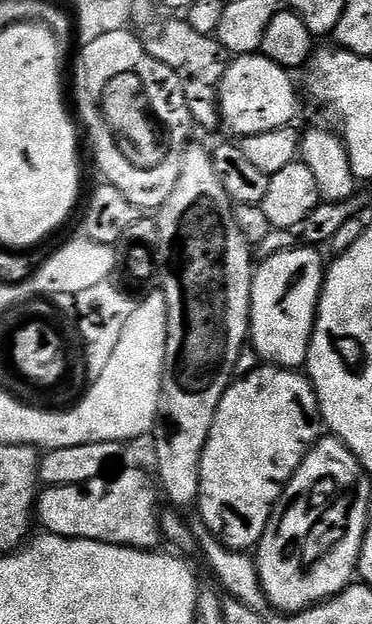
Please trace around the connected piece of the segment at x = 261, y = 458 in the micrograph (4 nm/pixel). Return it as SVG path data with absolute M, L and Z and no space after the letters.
M261 364L246 378L230 381L219 400L207 444L203 448L199 492L195 503L196 509L201 509L200 521L205 523L205 527L214 534L218 542L232 550L246 552L256 547L285 486L293 479L293 473L305 459L305 453L322 434L323 423L321 412L317 409L317 394L304 373Z

